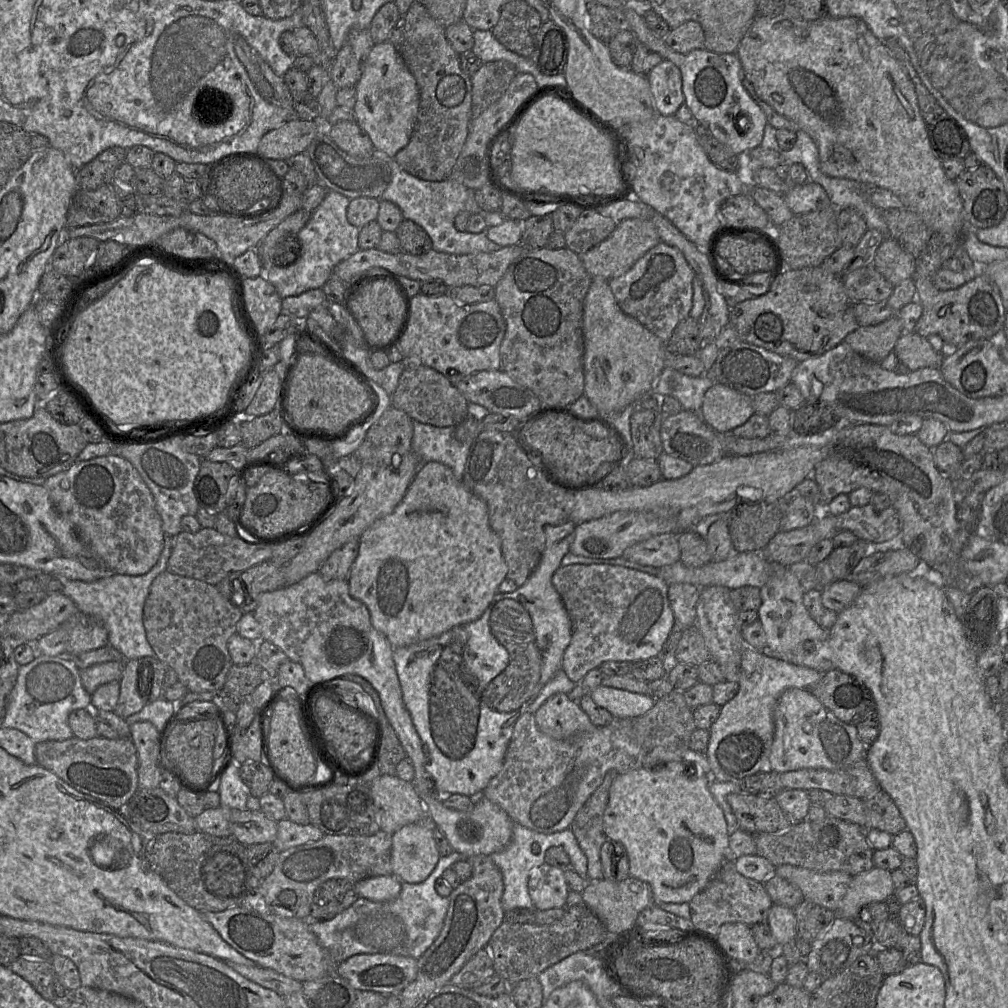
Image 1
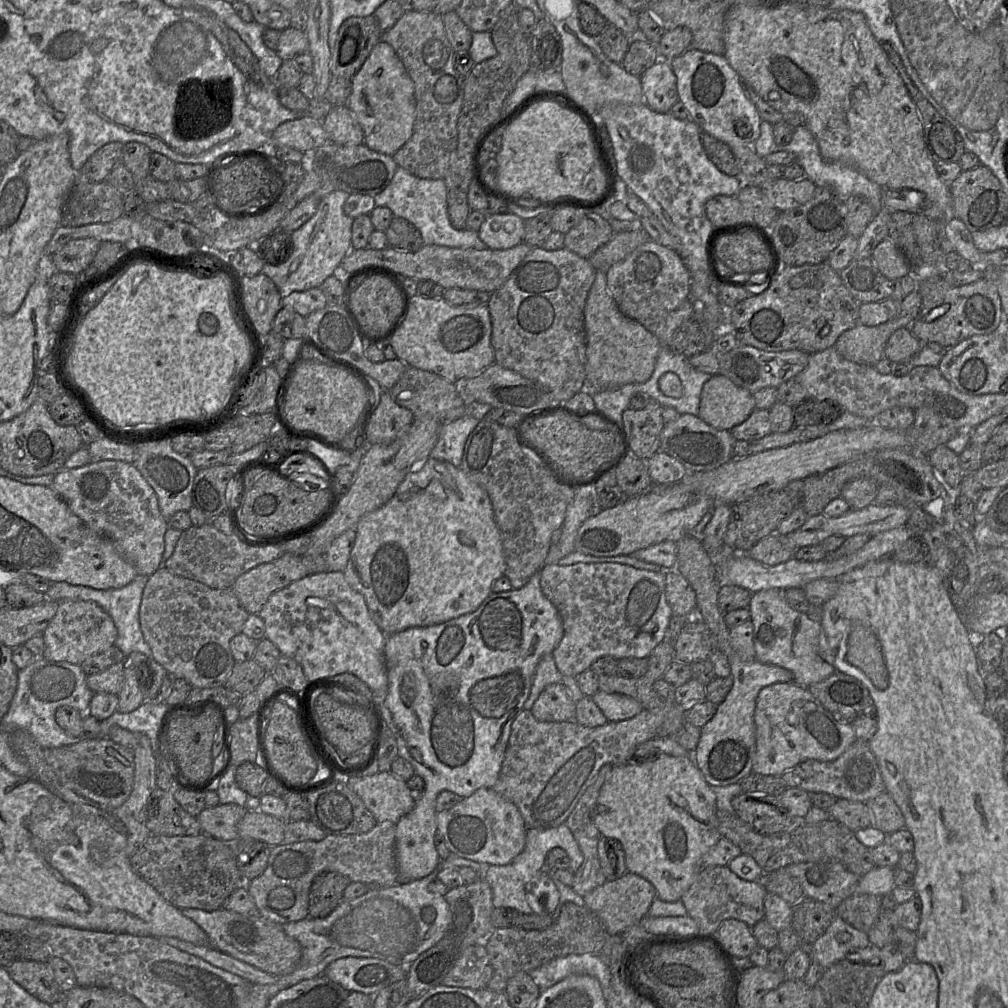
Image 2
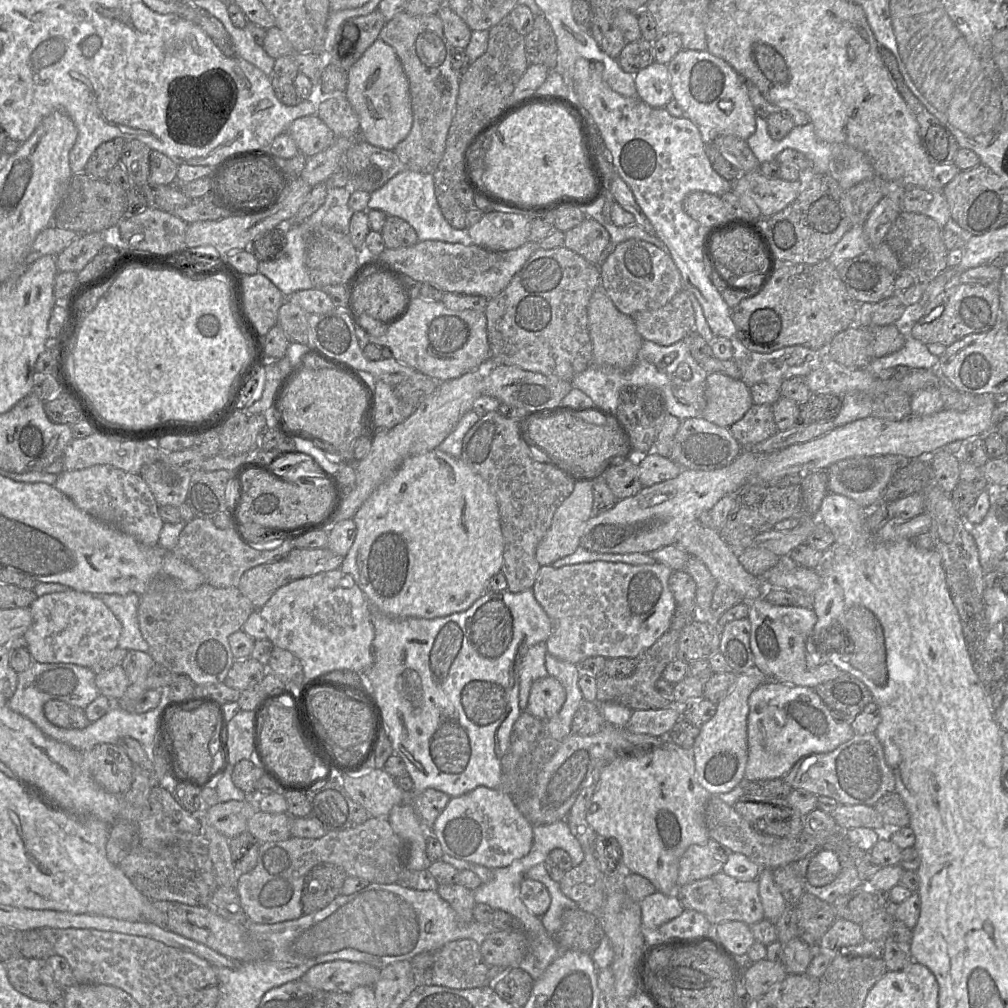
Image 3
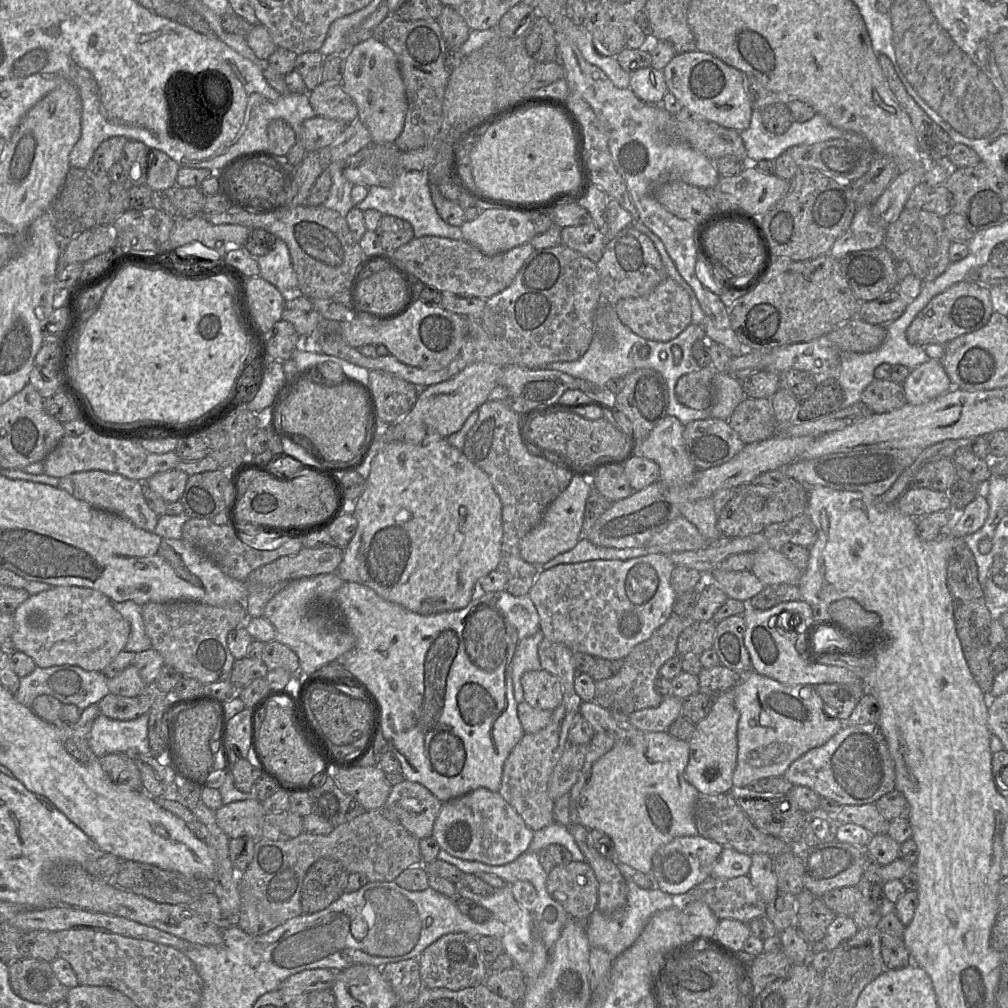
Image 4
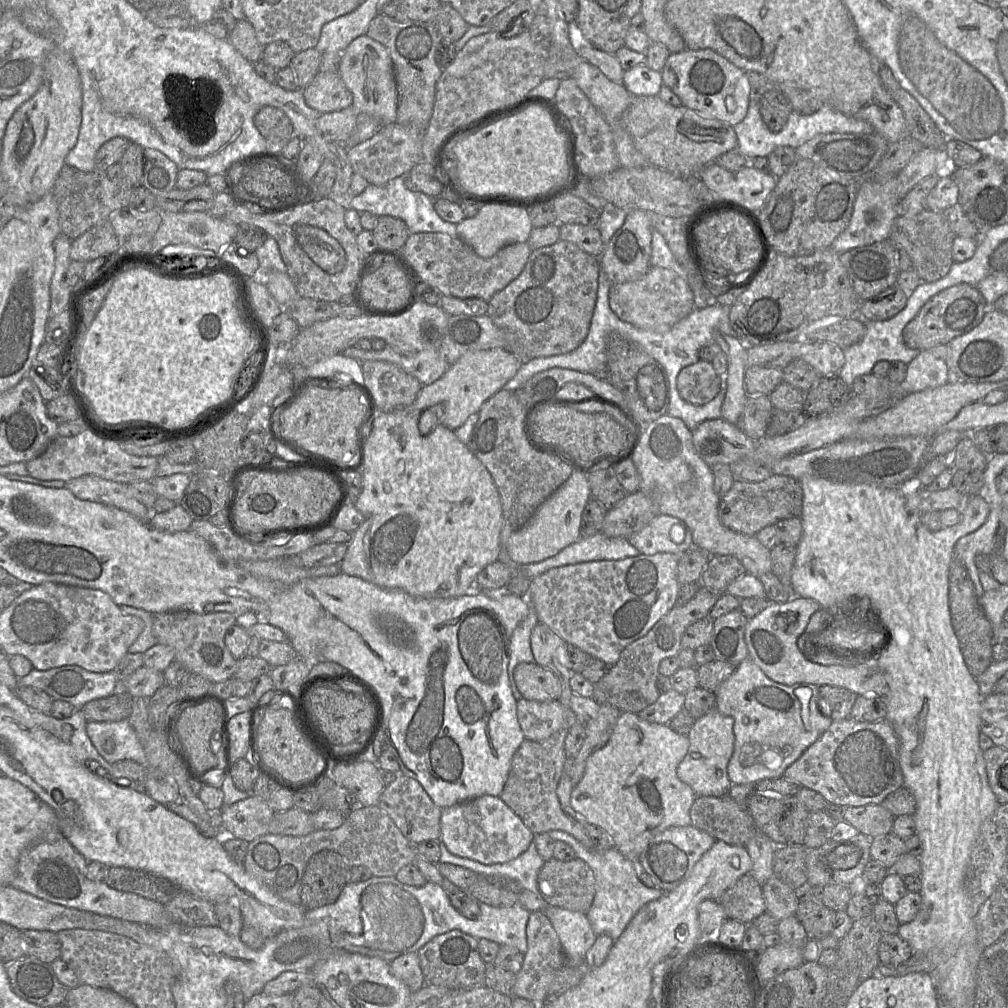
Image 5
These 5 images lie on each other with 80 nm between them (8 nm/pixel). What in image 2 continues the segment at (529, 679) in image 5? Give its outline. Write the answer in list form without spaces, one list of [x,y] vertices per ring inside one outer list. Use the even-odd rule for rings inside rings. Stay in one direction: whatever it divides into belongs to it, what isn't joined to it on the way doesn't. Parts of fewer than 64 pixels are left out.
[[[554,683],[544,688],[530,712],[543,722],[574,721],[576,703],[562,683]]]

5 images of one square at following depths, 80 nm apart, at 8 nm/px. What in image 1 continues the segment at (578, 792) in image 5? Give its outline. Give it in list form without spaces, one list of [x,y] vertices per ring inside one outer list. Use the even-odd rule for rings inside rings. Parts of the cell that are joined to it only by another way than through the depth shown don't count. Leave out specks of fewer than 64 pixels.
[[[669,761],[659,767],[642,767],[640,769],[630,770],[625,773],[619,773],[610,786],[608,803],[603,814],[603,827],[607,839],[620,842],[624,845],[629,860],[630,876],[645,881],[650,885],[654,901],[688,903],[706,886],[710,878],[722,866],[722,864],[725,861],[731,860],[727,823],[721,807],[709,791],[709,783],[712,779],[710,779],[710,776],[705,775],[700,777],[697,777],[696,775],[695,777],[688,776],[685,773],[685,764],[687,763],[680,761]]]

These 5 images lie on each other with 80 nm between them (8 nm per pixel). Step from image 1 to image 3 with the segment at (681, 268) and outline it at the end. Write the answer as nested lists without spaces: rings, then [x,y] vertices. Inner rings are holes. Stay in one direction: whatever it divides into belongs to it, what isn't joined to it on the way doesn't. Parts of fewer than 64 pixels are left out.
[[[629,239],[617,244],[598,267],[600,270],[600,284],[606,294],[617,310],[630,317],[638,312],[661,308],[683,290],[681,273],[671,255],[643,240]]]

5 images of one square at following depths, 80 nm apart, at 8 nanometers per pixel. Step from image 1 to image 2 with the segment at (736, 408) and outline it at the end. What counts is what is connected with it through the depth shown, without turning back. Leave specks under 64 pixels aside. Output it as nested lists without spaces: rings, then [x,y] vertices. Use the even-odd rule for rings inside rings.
[[[713,375],[704,384],[698,416],[717,430],[730,431],[733,427],[743,423],[755,410],[753,393],[734,384],[724,375]]]

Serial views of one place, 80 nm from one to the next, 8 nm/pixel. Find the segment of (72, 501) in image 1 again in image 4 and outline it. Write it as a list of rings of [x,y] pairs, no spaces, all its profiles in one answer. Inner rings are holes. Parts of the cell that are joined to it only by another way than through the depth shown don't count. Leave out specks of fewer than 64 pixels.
[[[84,471],[60,478],[58,488],[65,490],[73,497],[88,503],[96,509],[116,514],[129,520],[140,529],[154,532],[159,516],[148,506],[144,497],[144,486],[143,482],[118,474]]]

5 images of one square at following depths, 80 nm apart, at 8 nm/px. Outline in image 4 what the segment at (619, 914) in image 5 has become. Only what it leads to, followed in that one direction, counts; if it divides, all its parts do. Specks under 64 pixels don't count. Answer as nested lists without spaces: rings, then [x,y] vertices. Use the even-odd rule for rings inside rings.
[[[557,822],[535,831],[527,851],[533,851],[538,854],[539,850],[552,844],[559,844],[567,848],[574,861],[585,861],[583,853],[578,847],[572,834],[568,831],[568,828]],[[632,876],[631,880],[626,880],[626,883],[627,902],[622,910],[620,919],[610,918],[601,913],[597,908],[587,919],[586,933],[591,948],[602,948],[612,957],[617,957],[636,941],[654,914],[674,906],[672,895],[661,891],[659,888],[641,888],[633,881]]]

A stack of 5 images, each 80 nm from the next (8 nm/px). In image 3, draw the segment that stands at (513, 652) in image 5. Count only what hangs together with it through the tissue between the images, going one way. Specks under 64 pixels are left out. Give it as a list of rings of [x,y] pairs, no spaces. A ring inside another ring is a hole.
[[[540,642],[528,649],[518,669],[519,707],[521,711],[528,706],[528,697],[532,683],[548,675],[545,667],[546,643]]]

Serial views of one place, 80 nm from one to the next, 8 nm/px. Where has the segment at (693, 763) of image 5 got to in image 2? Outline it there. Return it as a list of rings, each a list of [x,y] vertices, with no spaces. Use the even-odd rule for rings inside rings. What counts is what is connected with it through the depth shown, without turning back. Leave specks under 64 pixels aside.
[[[733,651],[727,655],[731,665],[733,686],[715,715],[703,727],[699,742],[693,751],[689,751],[690,759],[696,764],[710,786],[728,786],[739,783],[752,773],[756,753],[756,734],[754,713],[756,700],[760,690],[775,683],[794,682],[793,673],[782,667],[764,664],[757,660],[744,662]]]

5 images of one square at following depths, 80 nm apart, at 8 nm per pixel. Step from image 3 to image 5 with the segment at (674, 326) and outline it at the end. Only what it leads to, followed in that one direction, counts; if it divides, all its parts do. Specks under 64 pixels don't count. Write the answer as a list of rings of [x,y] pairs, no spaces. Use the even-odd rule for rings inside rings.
[[[651,266],[639,280],[614,284],[609,291],[609,306],[622,321],[637,328],[664,333],[694,310],[694,295],[682,277],[671,269]]]

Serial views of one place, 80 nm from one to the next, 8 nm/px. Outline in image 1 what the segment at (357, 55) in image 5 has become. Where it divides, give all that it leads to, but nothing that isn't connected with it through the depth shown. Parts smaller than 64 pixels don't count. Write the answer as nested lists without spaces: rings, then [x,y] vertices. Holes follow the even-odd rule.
[[[384,41],[372,46],[355,90],[356,123],[367,133],[377,153],[394,158],[411,139],[420,97],[415,78],[392,43]]]

